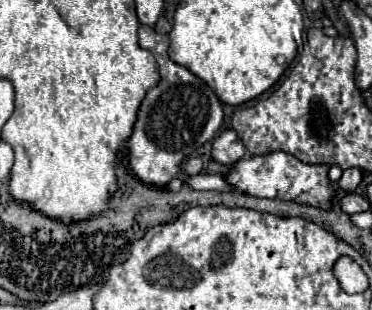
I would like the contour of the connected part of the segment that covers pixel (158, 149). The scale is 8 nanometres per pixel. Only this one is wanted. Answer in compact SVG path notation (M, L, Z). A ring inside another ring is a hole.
M140 25L138 29L138 43L142 49L150 51L156 57L160 81L154 89L146 93L146 97L140 103L138 117L134 123L132 135L126 139L126 149L130 155L130 169L134 175L154 187L166 187L172 179L180 179L192 189L204 189L204 191L230 191L230 185L220 175L184 175L180 169L180 163L184 157L194 153L198 147L214 139L218 133L224 111L222 103L216 97L216 93L194 73L190 73L186 67L176 65L168 57L170 39L168 35L158 35L152 27Z

